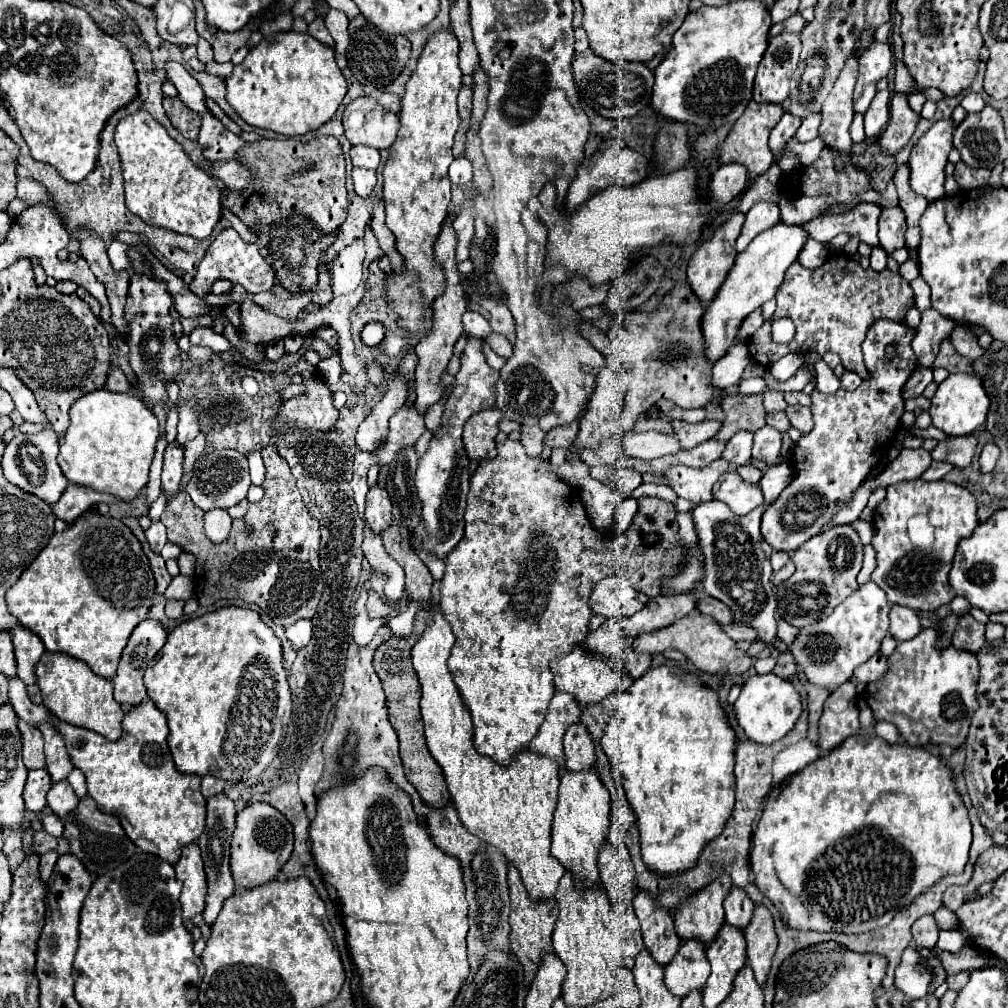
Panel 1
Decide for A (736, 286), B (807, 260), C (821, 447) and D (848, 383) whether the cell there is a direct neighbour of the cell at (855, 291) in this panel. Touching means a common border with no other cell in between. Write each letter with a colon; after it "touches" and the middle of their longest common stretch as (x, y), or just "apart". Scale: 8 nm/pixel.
A: touches (784, 277)
B: touches (816, 267)
C: touches (865, 336)
D: touches (855, 372)

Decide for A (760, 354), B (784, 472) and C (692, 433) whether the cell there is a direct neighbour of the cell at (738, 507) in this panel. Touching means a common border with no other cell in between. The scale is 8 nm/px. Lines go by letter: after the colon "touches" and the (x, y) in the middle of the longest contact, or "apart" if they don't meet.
A: apart
B: touches (762, 493)
C: apart

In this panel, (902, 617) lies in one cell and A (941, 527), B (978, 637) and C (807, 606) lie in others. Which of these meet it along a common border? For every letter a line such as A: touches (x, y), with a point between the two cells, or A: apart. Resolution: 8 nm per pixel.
A: touches (904, 605)
B: apart
C: apart

